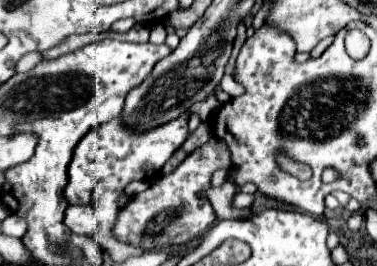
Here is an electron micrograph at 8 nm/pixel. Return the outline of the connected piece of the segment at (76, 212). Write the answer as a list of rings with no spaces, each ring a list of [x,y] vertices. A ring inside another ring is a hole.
[[[70,205],[66,209],[64,223],[68,225],[68,229],[72,233],[78,233],[78,235],[92,235],[94,233],[94,221],[90,219],[90,211],[86,211],[84,207]]]

